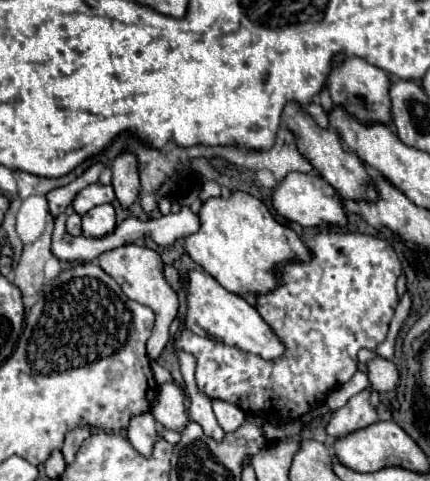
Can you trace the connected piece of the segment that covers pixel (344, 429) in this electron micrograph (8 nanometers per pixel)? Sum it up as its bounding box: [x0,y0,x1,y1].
[325,387,379,439]

